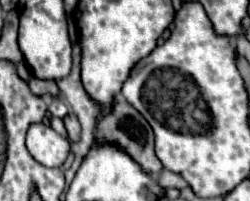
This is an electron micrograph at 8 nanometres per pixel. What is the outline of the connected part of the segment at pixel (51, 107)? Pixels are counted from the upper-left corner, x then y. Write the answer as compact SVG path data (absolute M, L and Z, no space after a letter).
M50 96L48 98L48 112L52 116L58 116L58 118L64 118L68 114L68 106L64 104L64 100L60 96Z

